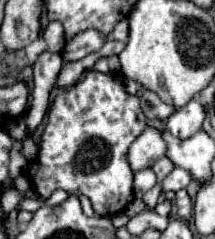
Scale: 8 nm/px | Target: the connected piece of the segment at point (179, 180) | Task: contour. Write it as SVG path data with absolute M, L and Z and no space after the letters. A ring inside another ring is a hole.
M173 168L173 172L163 180L163 184L161 184L161 188L167 192L167 190L171 190L171 192L177 192L177 190L183 190L183 188L187 188L187 184L191 182L191 176L189 176L189 172L187 170L183 170L183 168Z

